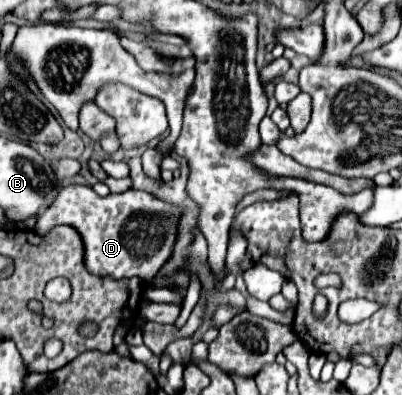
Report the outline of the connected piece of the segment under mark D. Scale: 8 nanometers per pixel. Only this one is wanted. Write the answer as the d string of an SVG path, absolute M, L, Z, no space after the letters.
M66 185L58 193L54 205L38 217L34 231L44 236L56 225L70 225L78 229L78 235L82 237L86 253L84 261L90 273L114 279L140 277L140 281L148 285L154 277L152 267L162 267L172 255L180 215L180 207L154 197L148 191L130 189L118 195L110 193L108 197L100 197L90 187Z

